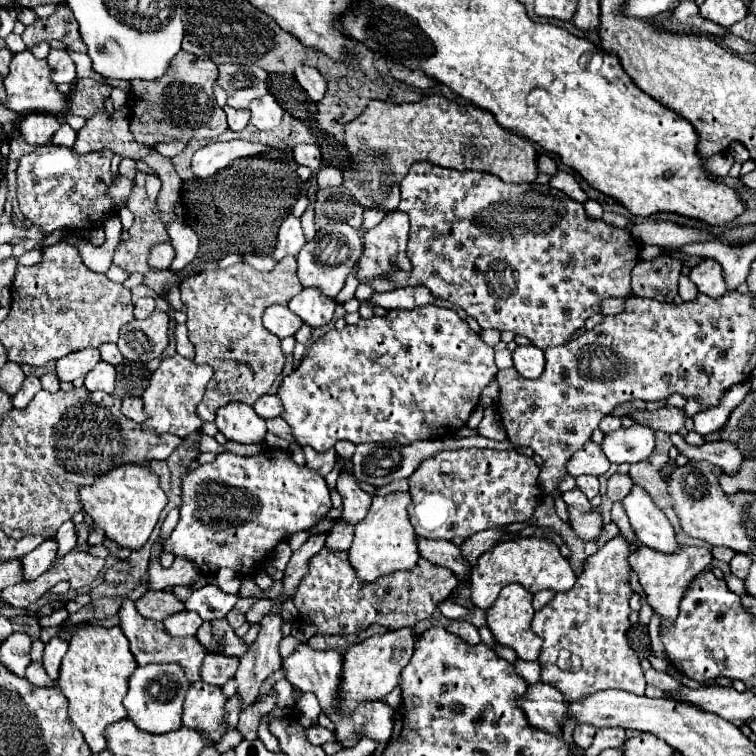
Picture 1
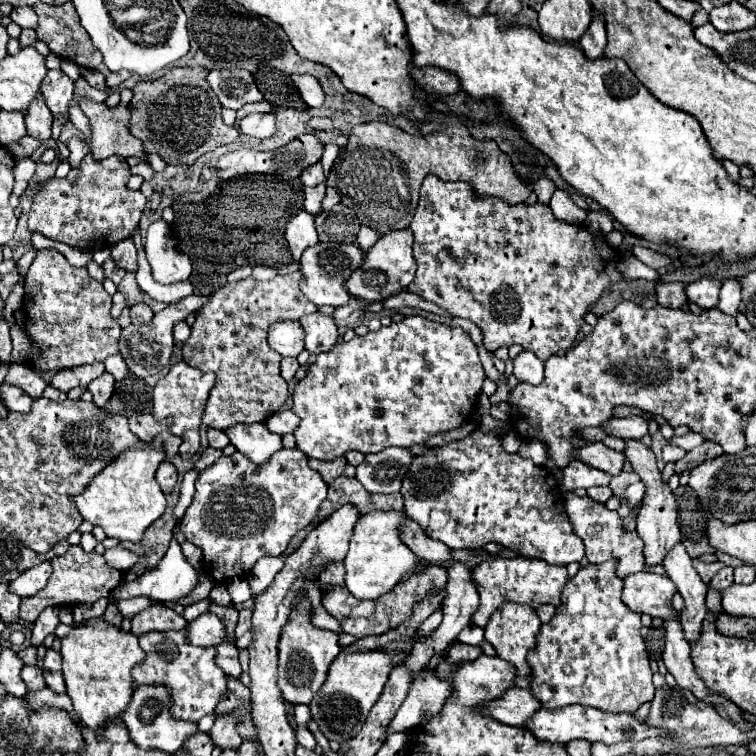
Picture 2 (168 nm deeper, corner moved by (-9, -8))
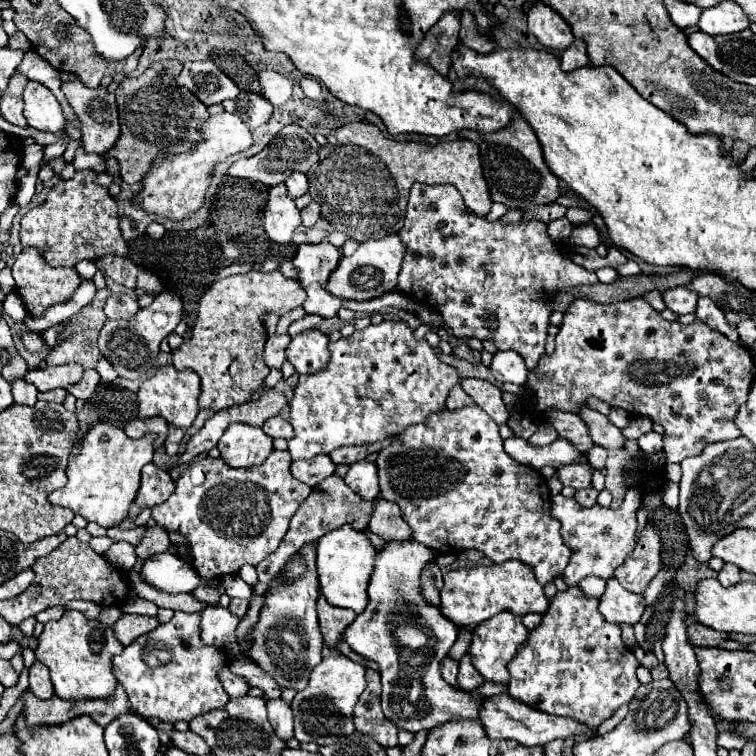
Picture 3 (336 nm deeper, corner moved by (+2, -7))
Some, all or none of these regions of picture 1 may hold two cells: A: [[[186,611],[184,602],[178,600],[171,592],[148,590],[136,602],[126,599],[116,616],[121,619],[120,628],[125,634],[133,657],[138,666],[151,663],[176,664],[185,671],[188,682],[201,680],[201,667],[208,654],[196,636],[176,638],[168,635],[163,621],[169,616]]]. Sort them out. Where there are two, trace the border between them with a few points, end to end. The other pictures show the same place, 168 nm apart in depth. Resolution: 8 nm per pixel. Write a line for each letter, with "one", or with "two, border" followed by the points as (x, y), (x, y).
A: two, border (134, 602), (133, 606), (144, 617), (162, 621)

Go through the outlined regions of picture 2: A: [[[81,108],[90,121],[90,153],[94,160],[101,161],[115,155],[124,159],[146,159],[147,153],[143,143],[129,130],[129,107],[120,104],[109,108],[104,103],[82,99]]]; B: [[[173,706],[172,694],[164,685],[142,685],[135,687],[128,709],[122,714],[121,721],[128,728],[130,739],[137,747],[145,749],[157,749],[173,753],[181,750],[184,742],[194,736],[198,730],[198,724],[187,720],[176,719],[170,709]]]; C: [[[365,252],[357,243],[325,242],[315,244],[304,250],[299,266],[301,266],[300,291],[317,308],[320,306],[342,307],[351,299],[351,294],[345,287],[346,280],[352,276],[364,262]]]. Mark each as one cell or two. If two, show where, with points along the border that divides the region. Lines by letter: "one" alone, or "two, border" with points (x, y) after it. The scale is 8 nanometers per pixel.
A: one
B: one
C: one

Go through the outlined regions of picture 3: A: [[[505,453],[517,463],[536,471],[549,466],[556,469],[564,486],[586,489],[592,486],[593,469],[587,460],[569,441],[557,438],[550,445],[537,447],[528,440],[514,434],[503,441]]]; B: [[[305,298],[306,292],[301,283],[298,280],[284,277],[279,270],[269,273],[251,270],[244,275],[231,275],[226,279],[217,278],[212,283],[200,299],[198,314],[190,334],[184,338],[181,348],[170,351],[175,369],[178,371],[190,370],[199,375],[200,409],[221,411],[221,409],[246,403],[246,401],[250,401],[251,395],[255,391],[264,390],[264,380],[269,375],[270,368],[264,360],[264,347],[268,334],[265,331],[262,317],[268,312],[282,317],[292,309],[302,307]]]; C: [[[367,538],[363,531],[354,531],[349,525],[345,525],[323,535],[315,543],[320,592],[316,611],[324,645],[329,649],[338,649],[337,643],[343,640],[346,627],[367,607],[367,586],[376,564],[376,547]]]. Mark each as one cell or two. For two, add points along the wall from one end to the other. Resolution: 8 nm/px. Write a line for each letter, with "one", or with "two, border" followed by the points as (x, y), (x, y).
A: two, border (582, 455), (577, 461), (568, 462), (557, 471)
B: one
C: two, border (320, 595), (333, 606), (349, 608), (356, 614)

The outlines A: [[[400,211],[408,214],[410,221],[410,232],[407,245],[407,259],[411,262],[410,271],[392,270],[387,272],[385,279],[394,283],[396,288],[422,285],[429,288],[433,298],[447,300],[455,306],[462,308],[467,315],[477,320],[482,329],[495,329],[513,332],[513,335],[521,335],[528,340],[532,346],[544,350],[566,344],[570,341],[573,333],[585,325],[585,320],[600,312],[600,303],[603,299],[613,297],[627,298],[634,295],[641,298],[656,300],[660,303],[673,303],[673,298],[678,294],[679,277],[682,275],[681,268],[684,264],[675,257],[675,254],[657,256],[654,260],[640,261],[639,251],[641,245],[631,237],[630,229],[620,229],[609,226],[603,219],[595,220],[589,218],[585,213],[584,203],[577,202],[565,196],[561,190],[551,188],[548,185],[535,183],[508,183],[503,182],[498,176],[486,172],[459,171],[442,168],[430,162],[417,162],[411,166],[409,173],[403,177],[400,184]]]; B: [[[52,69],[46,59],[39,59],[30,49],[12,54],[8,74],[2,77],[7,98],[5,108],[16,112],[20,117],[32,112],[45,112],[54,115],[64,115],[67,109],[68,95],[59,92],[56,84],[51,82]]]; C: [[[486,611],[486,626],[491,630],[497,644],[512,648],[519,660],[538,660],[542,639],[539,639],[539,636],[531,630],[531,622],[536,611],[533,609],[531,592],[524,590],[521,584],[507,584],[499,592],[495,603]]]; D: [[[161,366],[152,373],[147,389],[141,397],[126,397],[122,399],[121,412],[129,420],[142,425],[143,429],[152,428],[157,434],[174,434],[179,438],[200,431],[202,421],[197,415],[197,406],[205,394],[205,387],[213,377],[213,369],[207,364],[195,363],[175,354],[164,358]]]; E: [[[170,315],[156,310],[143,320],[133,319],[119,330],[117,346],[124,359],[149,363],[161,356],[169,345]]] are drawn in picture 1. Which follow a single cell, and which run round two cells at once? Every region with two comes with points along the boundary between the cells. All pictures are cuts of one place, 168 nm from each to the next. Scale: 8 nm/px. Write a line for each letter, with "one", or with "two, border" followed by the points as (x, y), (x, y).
A: two, border (639, 260), (630, 271), (632, 294)
B: one
C: one
D: two, border (141, 397), (142, 409), (146, 416), (142, 425)
E: one

